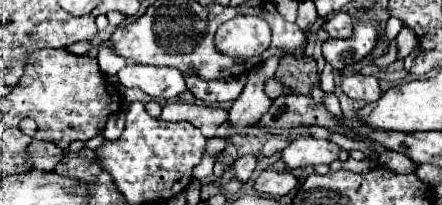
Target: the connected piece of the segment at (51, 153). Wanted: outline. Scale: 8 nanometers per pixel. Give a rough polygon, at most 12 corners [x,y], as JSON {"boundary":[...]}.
{"boundary":[[30,143],[34,169],[52,171],[64,157],[54,143]]}

